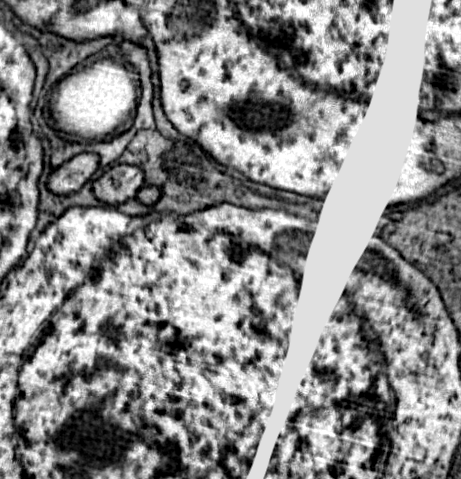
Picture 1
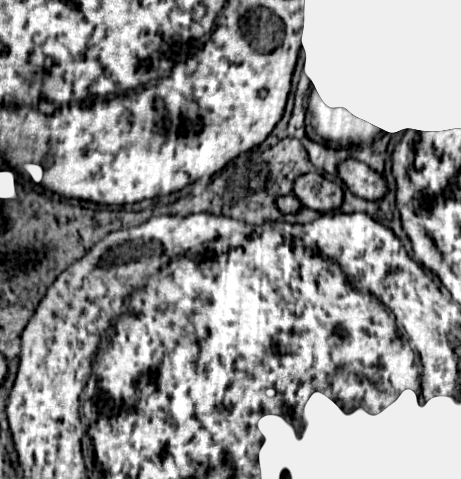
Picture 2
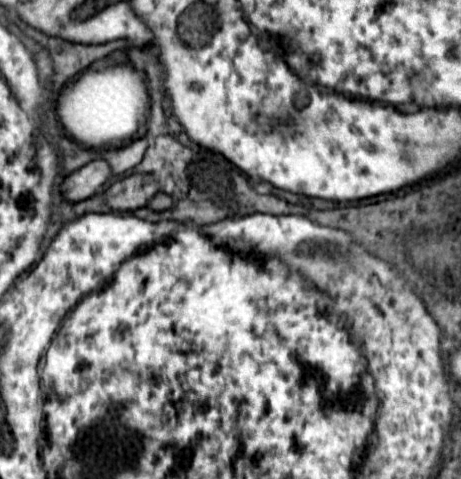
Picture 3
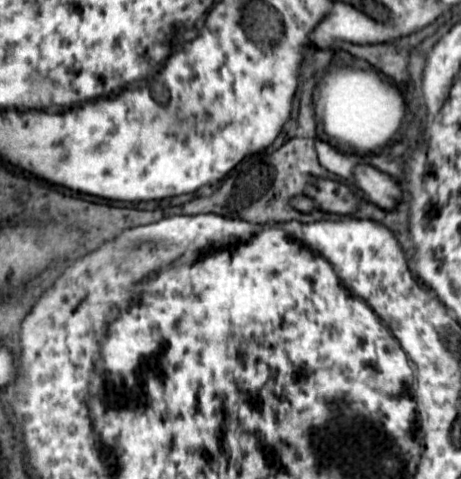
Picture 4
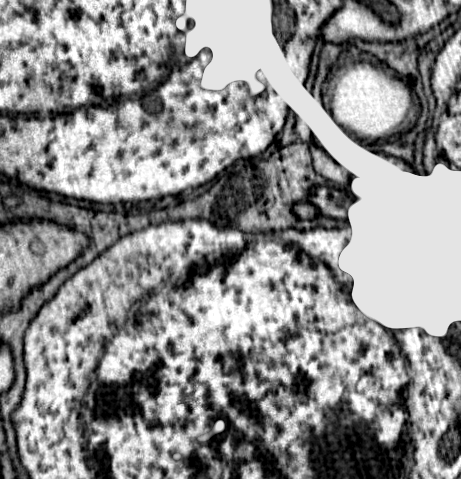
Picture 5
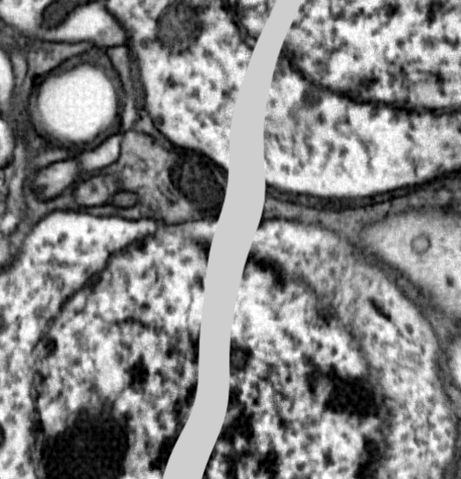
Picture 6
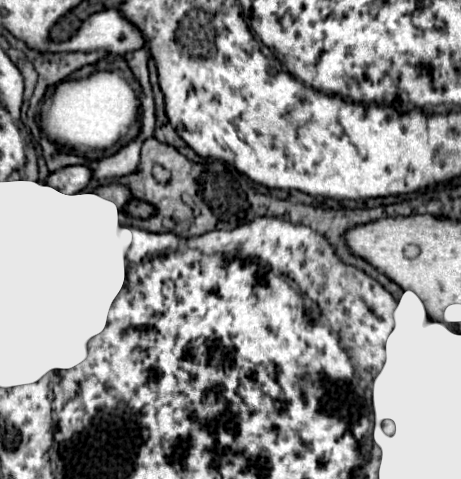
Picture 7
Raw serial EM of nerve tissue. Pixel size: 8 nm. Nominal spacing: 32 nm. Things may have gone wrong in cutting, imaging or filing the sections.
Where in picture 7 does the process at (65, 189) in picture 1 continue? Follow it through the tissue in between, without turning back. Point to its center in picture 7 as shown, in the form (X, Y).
(63, 185)

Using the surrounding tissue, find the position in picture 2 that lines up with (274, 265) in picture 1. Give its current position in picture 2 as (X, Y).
(163, 270)

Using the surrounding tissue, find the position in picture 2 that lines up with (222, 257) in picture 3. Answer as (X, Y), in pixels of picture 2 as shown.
(238, 258)

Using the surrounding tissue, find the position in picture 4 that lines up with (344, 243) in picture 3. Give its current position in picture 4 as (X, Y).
(120, 239)

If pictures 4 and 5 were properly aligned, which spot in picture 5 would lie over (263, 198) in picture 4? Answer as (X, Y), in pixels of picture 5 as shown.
(257, 203)

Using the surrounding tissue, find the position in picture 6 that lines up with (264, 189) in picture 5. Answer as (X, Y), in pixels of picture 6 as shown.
(170, 178)

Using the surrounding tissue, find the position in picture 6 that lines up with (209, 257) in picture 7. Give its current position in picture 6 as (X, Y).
(189, 247)

